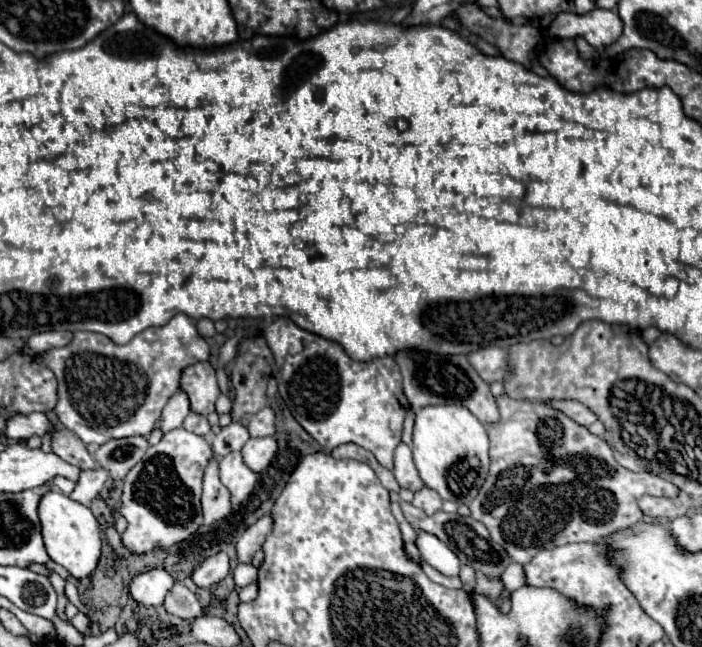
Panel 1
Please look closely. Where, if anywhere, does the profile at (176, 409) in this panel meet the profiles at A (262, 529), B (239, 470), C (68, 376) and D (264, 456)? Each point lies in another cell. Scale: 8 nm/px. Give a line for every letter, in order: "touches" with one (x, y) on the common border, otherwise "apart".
A: apart
B: apart
C: touches (164, 406)
D: apart

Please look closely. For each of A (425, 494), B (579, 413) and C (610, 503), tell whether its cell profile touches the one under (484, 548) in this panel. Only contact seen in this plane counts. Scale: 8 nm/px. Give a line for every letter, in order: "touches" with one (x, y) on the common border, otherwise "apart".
A: touches (424, 510)
B: apart
C: touches (492, 536)

